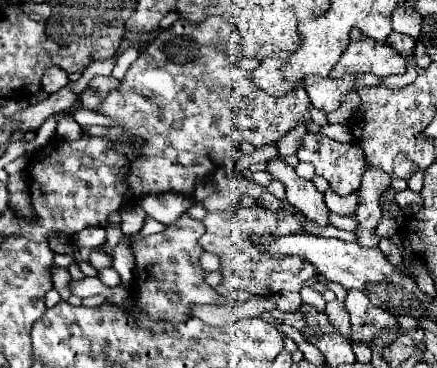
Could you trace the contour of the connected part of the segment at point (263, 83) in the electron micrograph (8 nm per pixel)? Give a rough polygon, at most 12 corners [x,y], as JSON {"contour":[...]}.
{"contour":[[278,52],[252,70],[252,82],[266,94],[282,96],[296,82],[280,76],[288,52]]}

